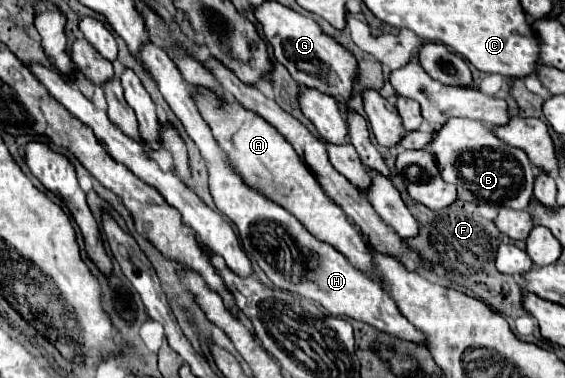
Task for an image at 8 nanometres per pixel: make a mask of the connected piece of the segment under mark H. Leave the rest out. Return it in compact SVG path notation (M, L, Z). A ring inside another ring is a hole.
M146 43L146 47L142 47L142 63L152 73L162 97L166 99L174 115L182 121L186 133L206 159L208 187L216 203L216 209L236 225L244 251L260 265L260 269L276 287L290 293L298 293L322 305L334 317L348 315L350 319L368 323L378 331L394 335L402 341L426 345L426 335L418 331L412 323L408 323L408 319L400 313L400 309L382 289L380 283L374 283L362 271L352 267L348 259L334 247L318 241L290 211L286 211L284 207L280 207L278 203L244 183L242 175L228 161L228 155L218 147L208 123L202 119L196 107L190 87L186 87L186 81L182 79L174 63L170 63L170 57L166 55L166 51L162 51L162 47L158 49L154 43Z

